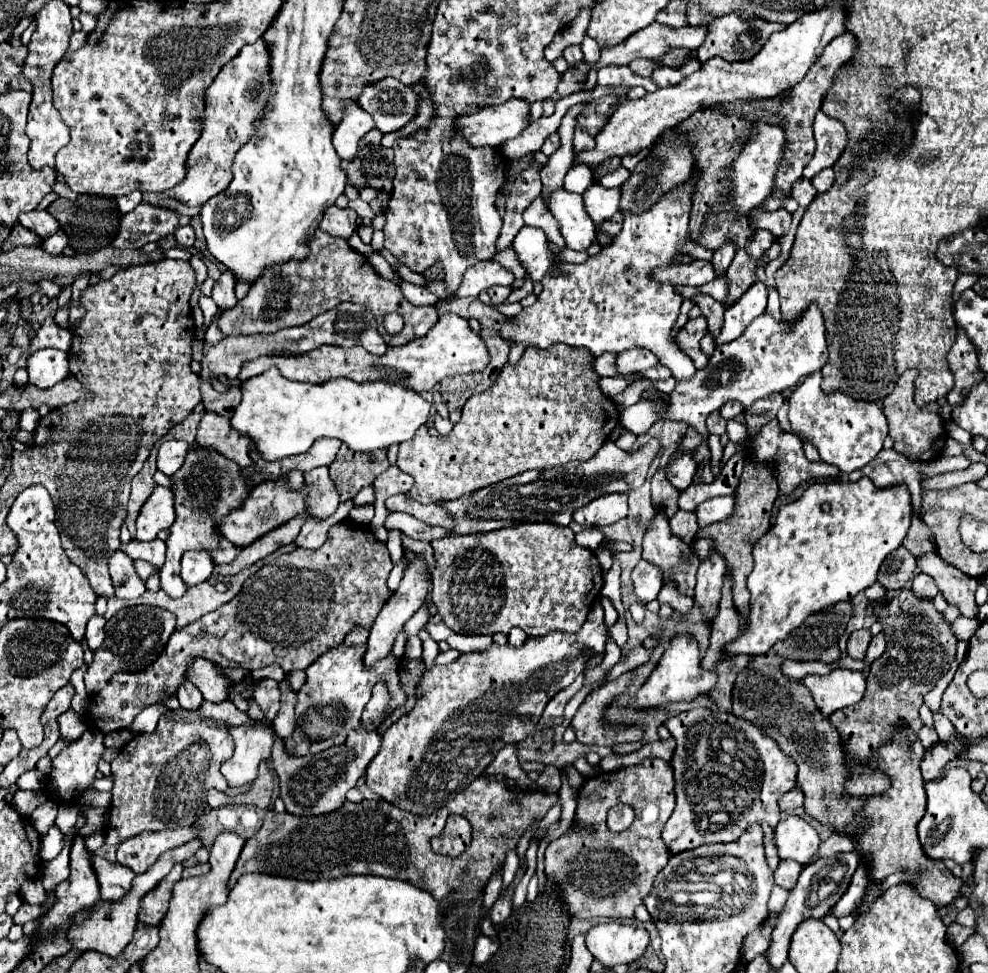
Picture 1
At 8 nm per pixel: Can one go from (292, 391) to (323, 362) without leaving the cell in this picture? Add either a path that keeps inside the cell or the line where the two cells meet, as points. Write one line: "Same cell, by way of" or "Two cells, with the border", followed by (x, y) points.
Two cells, with the border (256, 377), (261, 375), (261, 373), (265, 373), (265, 371), (277, 368), (287, 379), (298, 382), (323, 384), (331, 379), (347, 378), (357, 383)

